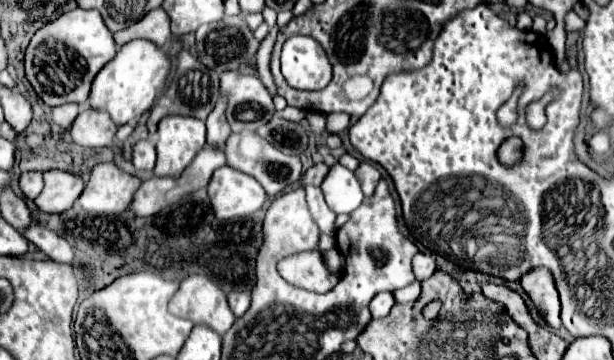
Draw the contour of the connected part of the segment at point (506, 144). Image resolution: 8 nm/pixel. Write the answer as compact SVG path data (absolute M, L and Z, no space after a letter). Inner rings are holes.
M509 137L509 139L503 141L503 145L499 147L497 155L499 155L499 161L501 161L505 167L519 165L521 159L523 159L523 141L521 141L519 137Z

